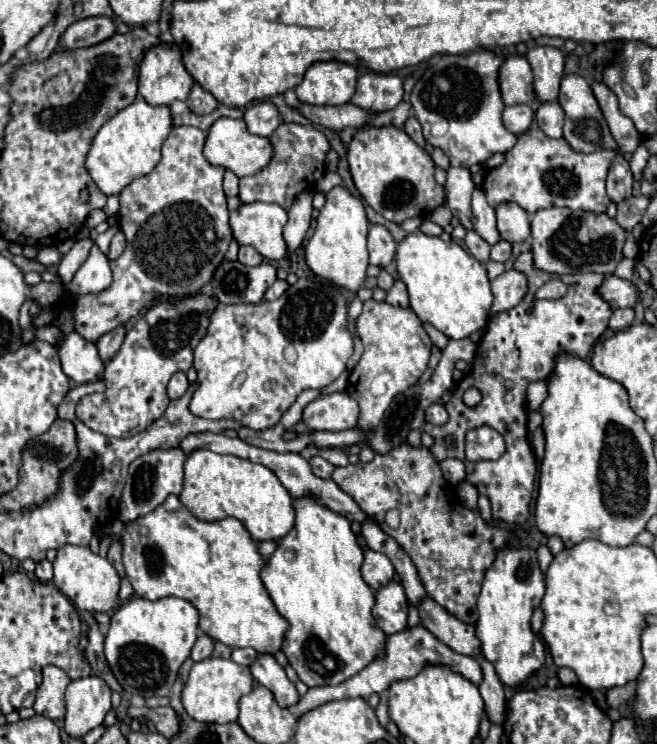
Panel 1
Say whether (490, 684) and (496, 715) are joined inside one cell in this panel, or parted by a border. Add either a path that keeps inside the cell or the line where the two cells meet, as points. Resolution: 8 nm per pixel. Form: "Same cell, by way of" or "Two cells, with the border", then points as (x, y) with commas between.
Same cell, by way of (497, 698)

